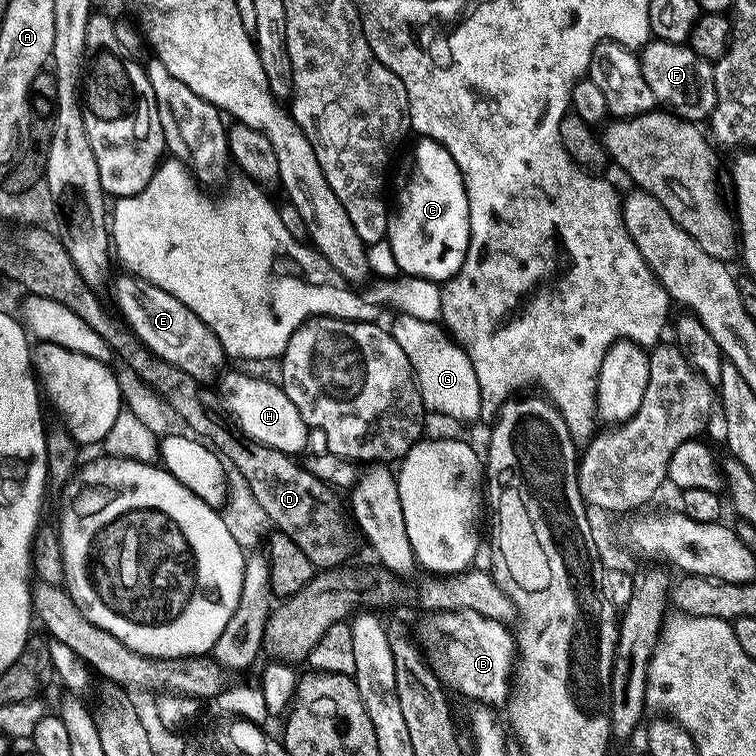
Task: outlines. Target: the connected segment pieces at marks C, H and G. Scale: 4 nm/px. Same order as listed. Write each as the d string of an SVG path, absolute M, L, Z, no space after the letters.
M420 138L415 142L416 161L412 164L412 177L400 196L400 205L397 208L395 205L394 215L389 219L386 239L394 254L396 267L403 275L421 276L427 280L443 282L456 275L456 271L462 266L472 237L464 176L458 170L458 162L450 158L450 150L446 150L446 146L427 138Z
M228 372L220 380L218 399L231 423L247 439L289 454L300 454L296 452L307 446L310 435L308 424L302 418L302 414L298 414L298 406L294 406L294 402L286 398L279 383L271 384L268 380L247 376L244 372Z
M405 314L397 315L395 319L396 321L390 324L391 334L394 342L398 342L398 346L402 346L402 354L406 354L406 358L410 358L410 366L416 376L416 385L425 409L429 413L437 412L440 416L449 416L452 420L479 421L482 398L478 394L478 377L474 374L474 366L470 362L470 358L466 358L463 350L456 345L455 340L439 323L422 322L422 318L412 318Z

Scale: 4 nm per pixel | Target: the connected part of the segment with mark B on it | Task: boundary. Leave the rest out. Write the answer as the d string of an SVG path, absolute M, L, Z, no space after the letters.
M474 610L442 612L439 613L438 620L440 620L440 636L444 639L444 660L448 663L448 672L452 675L457 690L462 695L476 700L472 702L480 706L507 705L514 688L514 669L518 664L516 638L509 625L499 624L490 618L482 618L482 614L474 614Z

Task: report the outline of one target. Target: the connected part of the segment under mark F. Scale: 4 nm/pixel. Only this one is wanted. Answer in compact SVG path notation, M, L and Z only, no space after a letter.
M655 38L648 41L639 58L642 78L646 78L650 90L654 90L654 98L665 109L693 122L704 122L711 117L716 108L713 61L702 59L691 46L662 42Z

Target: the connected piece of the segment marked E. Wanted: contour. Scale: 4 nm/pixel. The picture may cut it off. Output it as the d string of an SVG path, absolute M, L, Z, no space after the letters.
M123 275L110 284L112 296L116 299L115 311L132 327L134 334L142 338L146 347L158 354L158 358L166 358L166 362L186 370L186 374L196 380L207 381L207 376L226 360L222 346L212 332L185 304L178 302L174 294L166 294L166 290L158 290L158 286L137 276Z

